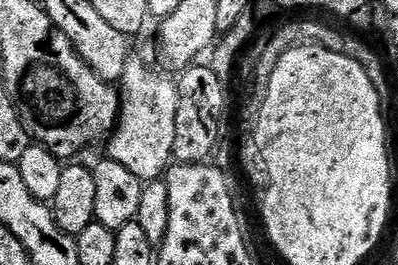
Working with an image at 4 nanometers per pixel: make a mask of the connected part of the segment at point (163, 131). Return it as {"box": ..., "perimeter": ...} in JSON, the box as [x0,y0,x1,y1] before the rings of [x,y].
{"box":[107,56,178,183],"perimeter":[[[133,56],[120,76],[120,119],[107,138],[107,160],[122,163],[126,171],[134,171],[145,183],[161,180],[174,158],[174,123],[178,119],[177,82],[142,58]]]}

